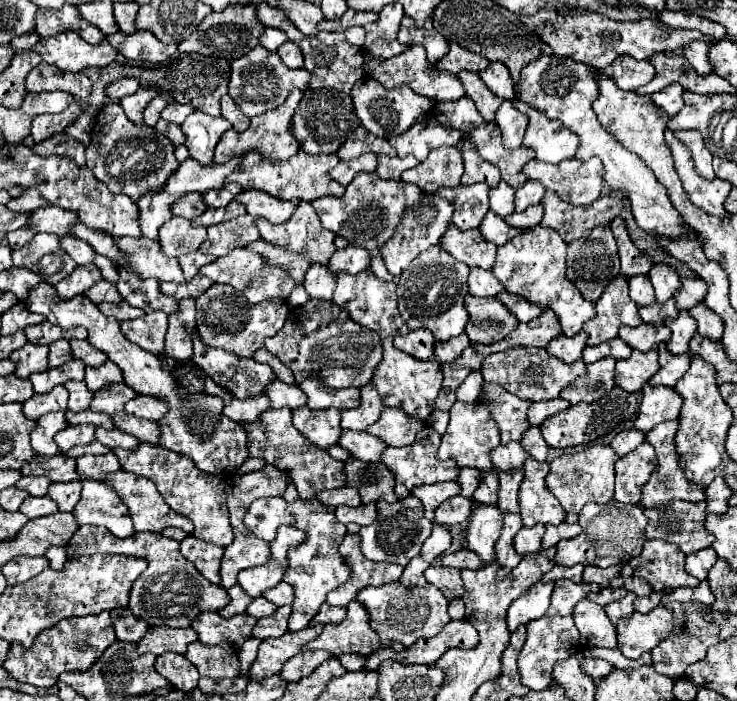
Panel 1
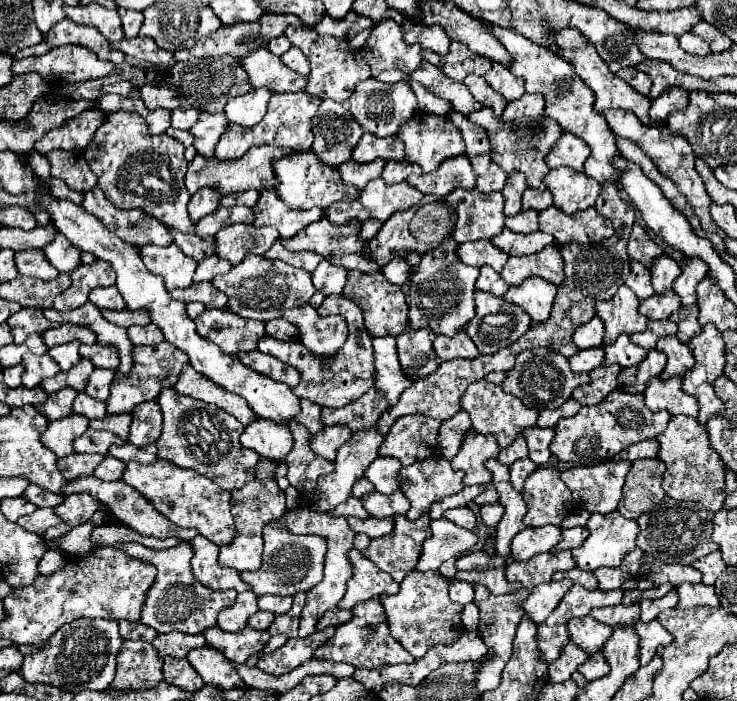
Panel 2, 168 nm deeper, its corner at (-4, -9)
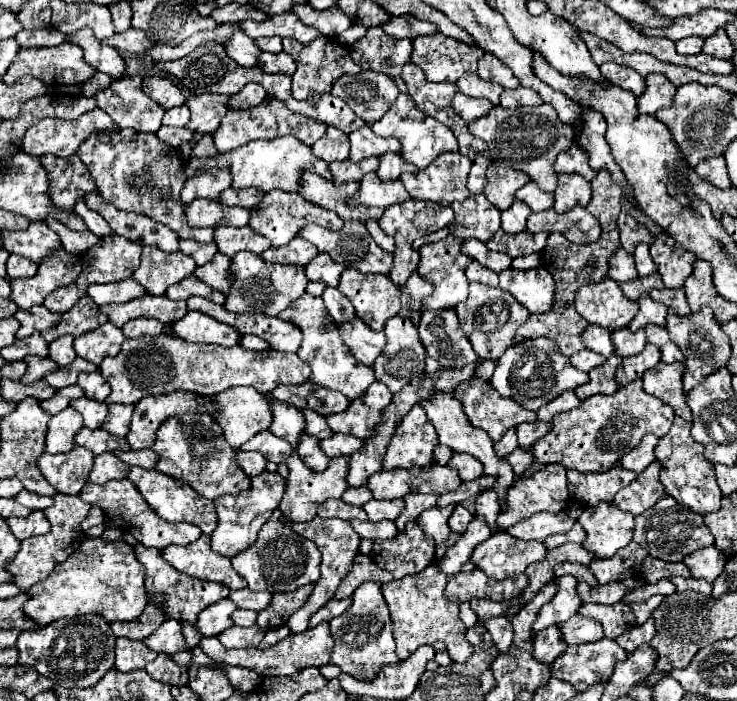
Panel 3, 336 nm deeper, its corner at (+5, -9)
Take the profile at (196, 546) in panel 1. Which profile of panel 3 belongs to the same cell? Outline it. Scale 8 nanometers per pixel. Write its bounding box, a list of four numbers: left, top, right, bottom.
[162,534,246,590]

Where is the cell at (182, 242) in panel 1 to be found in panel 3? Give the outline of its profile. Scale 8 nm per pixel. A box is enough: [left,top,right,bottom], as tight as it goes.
[180,240,218,266]

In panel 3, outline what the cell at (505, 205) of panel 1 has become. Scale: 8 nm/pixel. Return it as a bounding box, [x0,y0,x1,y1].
[484,164,530,210]

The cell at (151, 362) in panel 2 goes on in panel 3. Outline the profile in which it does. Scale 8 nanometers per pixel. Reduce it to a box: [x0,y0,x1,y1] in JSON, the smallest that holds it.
[100,334,310,404]

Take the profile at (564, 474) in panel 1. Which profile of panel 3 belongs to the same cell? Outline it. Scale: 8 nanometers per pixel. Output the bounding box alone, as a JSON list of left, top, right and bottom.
[568,466,636,506]

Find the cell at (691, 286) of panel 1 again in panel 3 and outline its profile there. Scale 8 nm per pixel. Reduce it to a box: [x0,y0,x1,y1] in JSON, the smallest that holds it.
[650,232,694,288]

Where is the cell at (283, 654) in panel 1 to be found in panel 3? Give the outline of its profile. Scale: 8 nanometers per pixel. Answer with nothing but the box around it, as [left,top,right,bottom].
[198,622,334,676]

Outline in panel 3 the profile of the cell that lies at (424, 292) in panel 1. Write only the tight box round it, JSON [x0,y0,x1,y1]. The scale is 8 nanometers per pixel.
[418,234,472,310]

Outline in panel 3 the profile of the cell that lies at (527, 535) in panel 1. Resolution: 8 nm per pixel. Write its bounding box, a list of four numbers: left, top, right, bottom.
[508,510,576,540]

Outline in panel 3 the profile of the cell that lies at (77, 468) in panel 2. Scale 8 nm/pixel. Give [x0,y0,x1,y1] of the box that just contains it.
[38,446,94,495]

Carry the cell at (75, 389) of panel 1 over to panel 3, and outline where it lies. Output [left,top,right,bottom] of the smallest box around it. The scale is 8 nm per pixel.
[70,396,108,428]

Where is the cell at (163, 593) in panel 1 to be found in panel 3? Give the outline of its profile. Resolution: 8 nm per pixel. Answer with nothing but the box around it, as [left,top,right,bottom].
[136,546,228,624]

